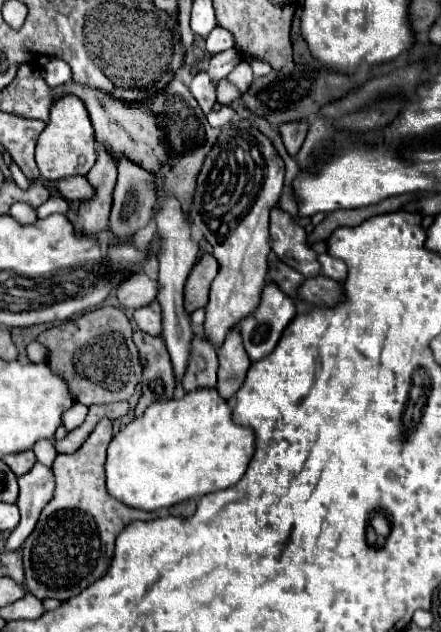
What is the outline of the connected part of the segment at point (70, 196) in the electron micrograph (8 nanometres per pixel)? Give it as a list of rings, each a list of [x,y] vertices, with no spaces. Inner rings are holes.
[[[80,175],[64,177],[56,183],[56,187],[66,201],[84,201],[92,197],[92,185],[88,183],[86,177],[80,177]]]

